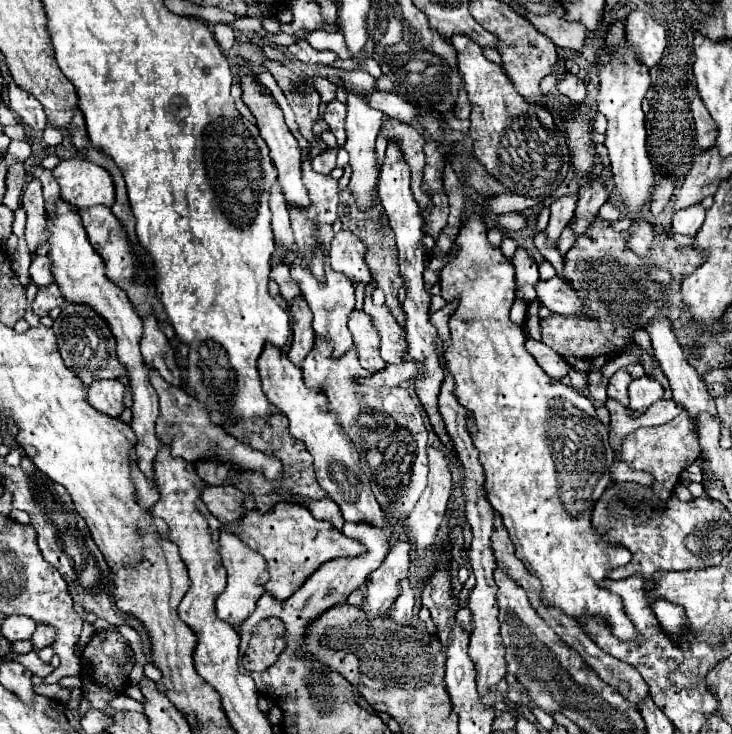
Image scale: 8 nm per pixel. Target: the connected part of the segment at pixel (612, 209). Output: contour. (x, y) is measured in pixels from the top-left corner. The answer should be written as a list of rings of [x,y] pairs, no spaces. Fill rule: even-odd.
[[[607,201],[599,210],[599,216],[608,221],[620,220],[620,218],[625,219],[626,213],[620,212],[620,210],[615,207],[610,201]],[[619,216],[619,219],[618,219]]]

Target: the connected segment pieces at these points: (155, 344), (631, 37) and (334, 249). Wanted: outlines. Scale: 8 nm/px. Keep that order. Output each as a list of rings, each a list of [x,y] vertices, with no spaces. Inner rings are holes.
[[[144,316],[144,334],[140,340],[140,350],[144,356],[144,362],[154,366],[164,380],[168,380],[172,386],[182,386],[180,368],[176,362],[176,352],[162,332],[156,316]]]
[[[634,10],[626,18],[626,40],[638,50],[638,60],[652,68],[662,58],[664,48],[668,46],[666,30],[652,20],[646,12]]]
[[[340,230],[332,242],[330,242],[330,266],[336,272],[342,272],[348,280],[352,280],[354,284],[368,284],[372,280],[370,270],[366,268],[364,262],[364,244],[362,240],[358,240],[352,232]]]

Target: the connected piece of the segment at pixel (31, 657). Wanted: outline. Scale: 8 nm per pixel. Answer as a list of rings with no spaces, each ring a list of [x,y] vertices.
[[[10,652],[6,658],[8,658],[8,660],[14,660],[14,662],[18,662],[18,664],[22,664],[22,666],[28,668],[32,674],[42,676],[42,678],[46,678],[46,676],[54,670],[50,664],[42,662],[42,660],[38,658],[36,652],[28,652],[28,654],[16,654],[16,652]]]

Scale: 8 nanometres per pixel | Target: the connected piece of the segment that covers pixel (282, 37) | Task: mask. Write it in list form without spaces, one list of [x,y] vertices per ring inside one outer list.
[[[262,29],[261,31],[256,32],[256,34],[261,37],[261,38],[265,38],[267,40],[269,40],[272,43],[275,43],[277,45],[291,45],[297,41],[299,41],[299,39],[296,37],[295,34],[293,35],[288,35],[285,33],[280,33],[280,34],[276,34],[276,35],[272,35],[272,34],[268,34],[268,32],[266,32],[265,29]]]

